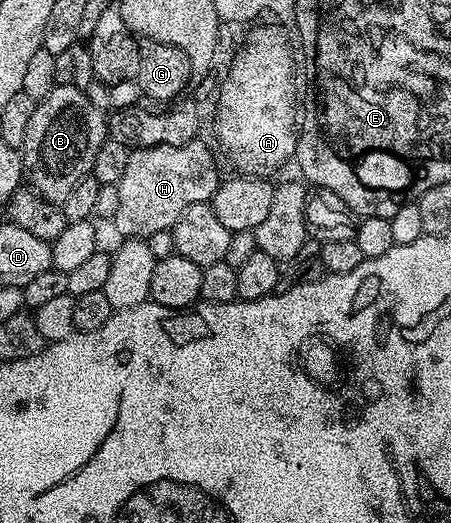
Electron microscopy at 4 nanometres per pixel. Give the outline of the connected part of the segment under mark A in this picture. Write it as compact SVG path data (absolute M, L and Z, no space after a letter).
M262 22L251 27L242 49L234 56L226 77L220 80L216 92L216 134L221 138L224 154L229 154L233 164L238 164L238 174L244 176L269 177L269 172L282 168L295 159L298 151L298 129L300 127L300 88L290 79L290 40L274 22Z

